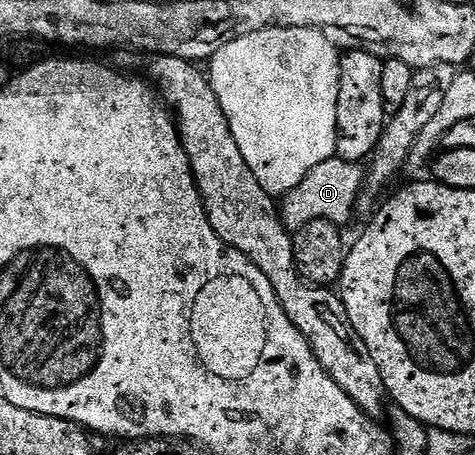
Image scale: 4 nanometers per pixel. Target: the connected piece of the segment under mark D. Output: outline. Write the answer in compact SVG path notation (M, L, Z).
M333 157L325 160L325 164L317 164L317 168L313 168L313 172L309 172L309 176L305 176L305 180L301 180L301 184L297 184L295 190L282 195L281 198L281 217L283 225L288 231L294 232L305 228L305 224L309 224L313 220L329 220L336 224L344 224L351 218L351 213L356 213L357 203L361 191L365 186L365 170L362 165L346 162L344 158Z

